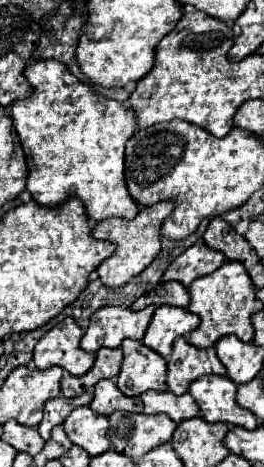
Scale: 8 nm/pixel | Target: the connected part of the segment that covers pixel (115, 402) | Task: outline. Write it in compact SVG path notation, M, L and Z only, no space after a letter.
M99 380L95 384L95 396L89 404L95 412L109 416L115 410L127 410L127 412L143 412L143 404L139 398L129 398L119 392L113 380Z

